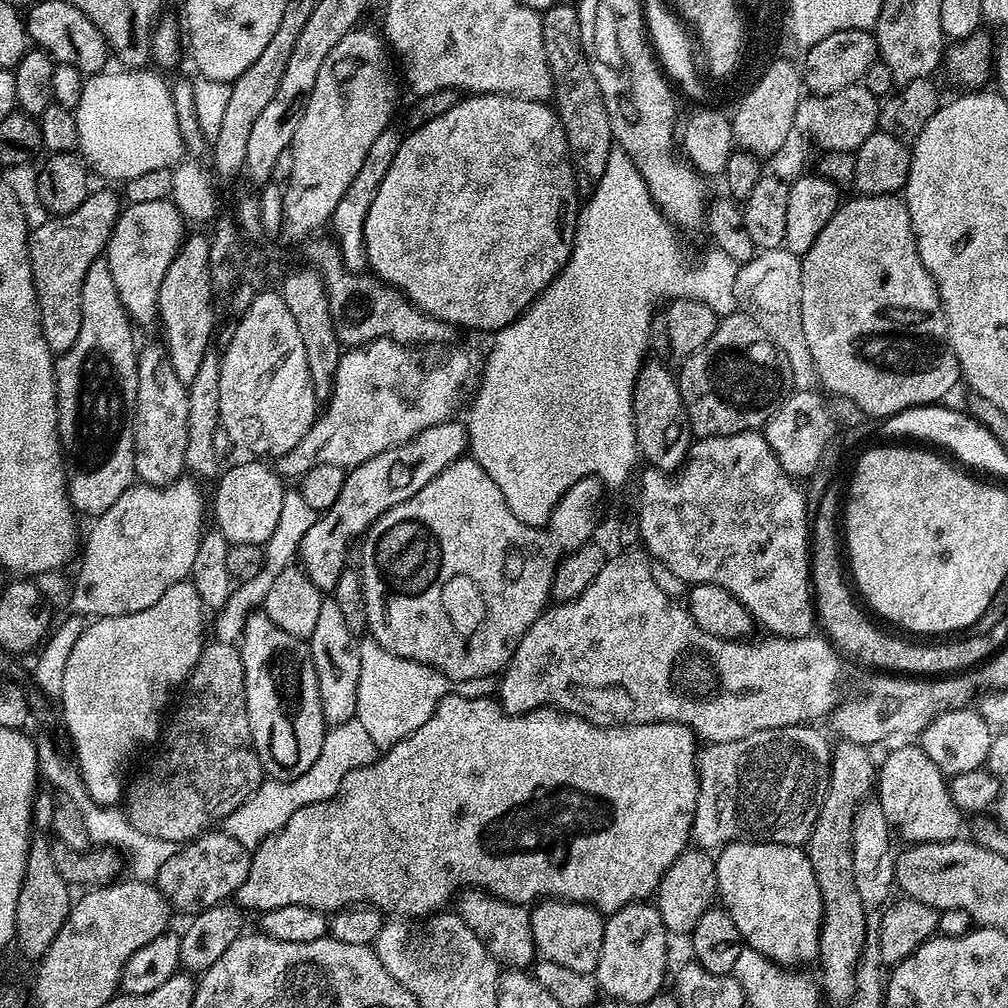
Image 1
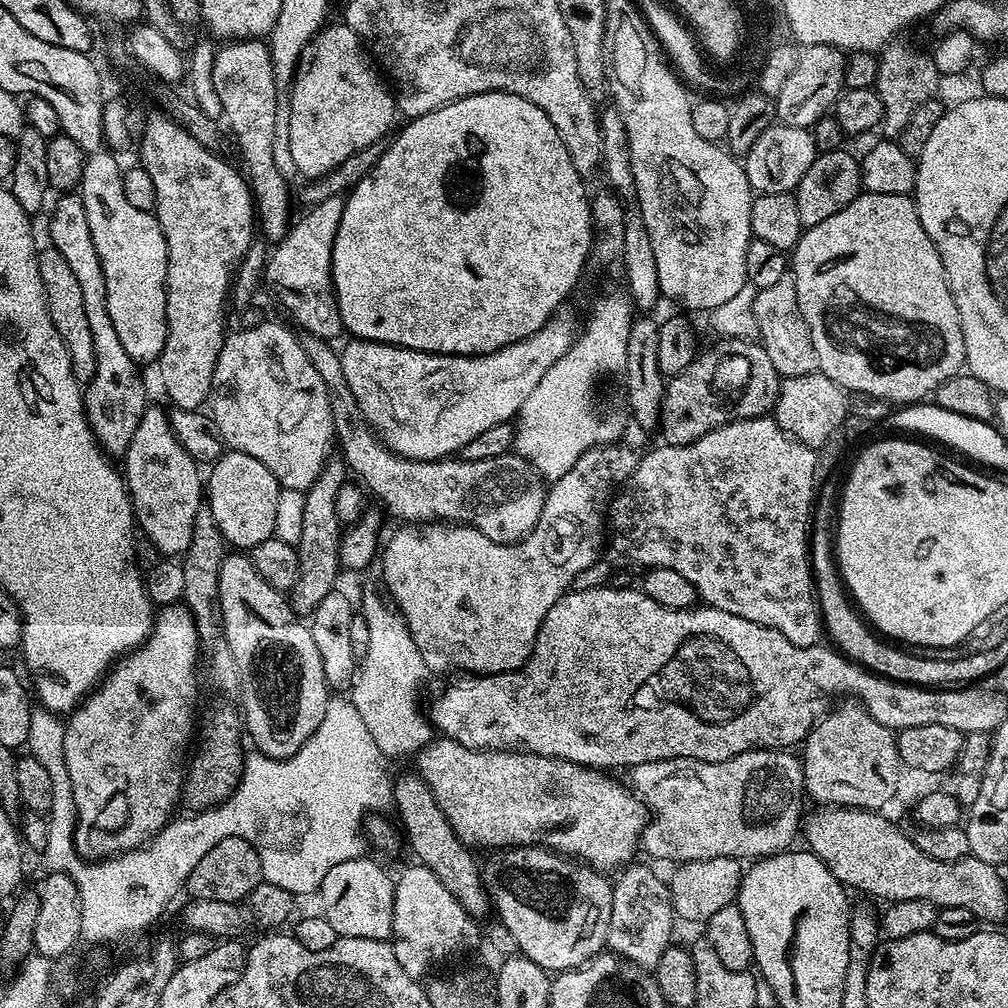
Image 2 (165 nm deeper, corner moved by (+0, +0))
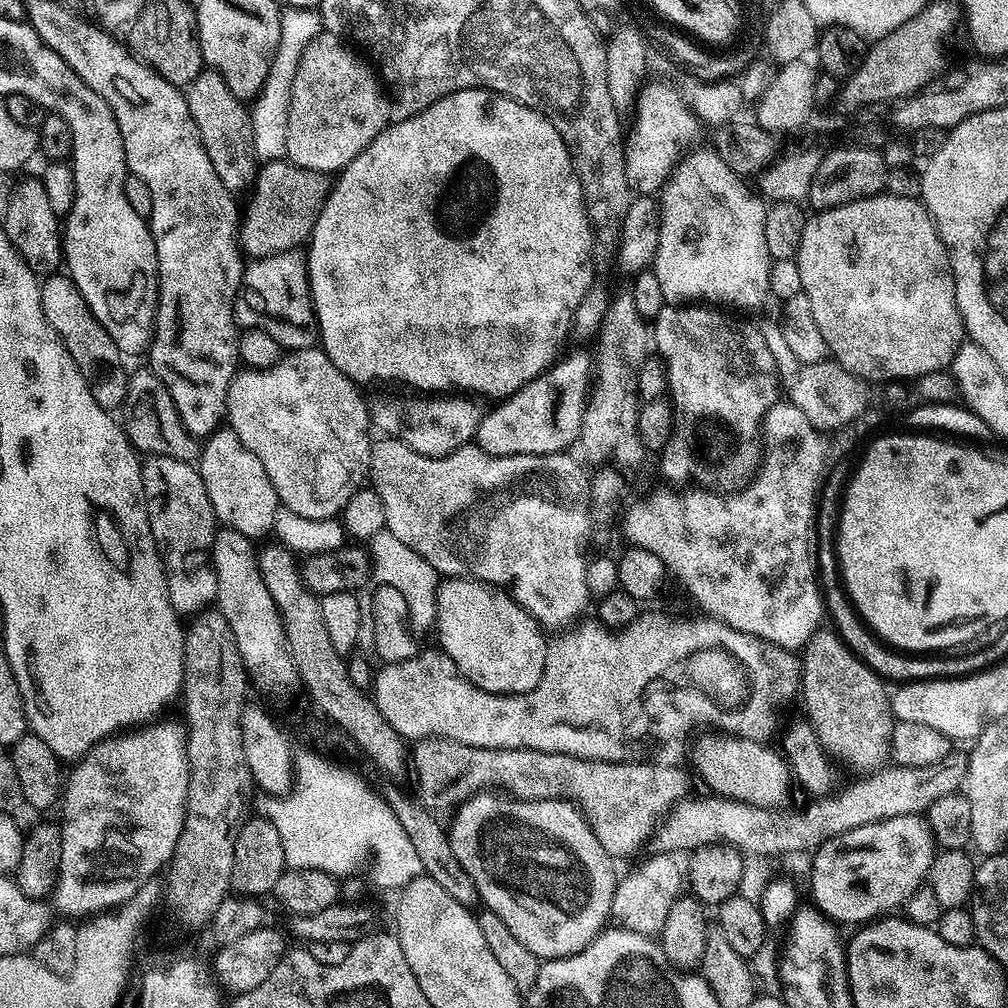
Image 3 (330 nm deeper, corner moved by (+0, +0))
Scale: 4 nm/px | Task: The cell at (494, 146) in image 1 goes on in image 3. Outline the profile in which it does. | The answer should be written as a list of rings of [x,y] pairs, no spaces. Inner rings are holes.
[[[471,88],[470,90],[458,90],[438,102],[434,102],[426,110],[414,114],[414,118],[406,118],[397,124],[389,123],[354,158],[343,170],[335,177],[332,193],[326,198],[322,206],[322,214],[318,214],[318,222],[314,226],[310,239],[306,244],[306,255],[308,257],[308,285],[312,291],[312,308],[316,311],[316,324],[320,327],[319,343],[322,345],[324,353],[346,374],[351,380],[355,380],[357,385],[364,386],[367,380],[397,380],[400,384],[409,384],[416,388],[420,394],[448,394],[453,390],[463,390],[468,394],[480,396],[496,396],[503,398],[512,396],[526,382],[530,382],[535,376],[540,376],[547,372],[557,359],[556,351],[560,348],[560,343],[567,338],[568,332],[573,331],[576,311],[586,293],[592,291],[594,281],[592,281],[592,248],[594,249],[594,233],[591,224],[588,223],[588,211],[584,205],[584,195],[582,186],[576,177],[576,168],[572,165],[572,155],[568,153],[567,146],[562,142],[558,130],[548,121],[548,117],[542,112],[535,112],[533,108],[527,108],[524,104],[519,104],[517,100],[512,100],[508,96],[499,96],[496,92],[487,92],[485,88]]]

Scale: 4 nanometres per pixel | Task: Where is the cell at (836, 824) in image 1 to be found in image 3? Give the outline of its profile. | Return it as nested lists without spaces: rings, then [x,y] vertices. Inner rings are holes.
[[[817,630],[802,649],[800,683],[804,708],[808,711],[807,723],[811,724],[821,747],[835,763],[837,760],[853,768],[856,774],[874,772],[885,767],[890,756],[888,747],[894,717],[889,689],[885,681],[844,645],[835,631],[824,631]]]

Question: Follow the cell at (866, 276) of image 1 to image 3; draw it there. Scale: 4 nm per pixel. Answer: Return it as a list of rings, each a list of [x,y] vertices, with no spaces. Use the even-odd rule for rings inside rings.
[[[881,194],[855,200],[846,206],[826,208],[812,215],[805,219],[802,246],[798,246],[795,261],[801,275],[803,291],[806,298],[810,298],[810,310],[814,310],[814,322],[818,322],[818,330],[822,333],[822,338],[826,338],[826,346],[831,359],[865,382],[873,382],[872,380],[916,382],[921,376],[928,375],[932,371],[945,371],[951,365],[954,354],[960,349],[960,345],[965,343],[966,333],[956,301],[956,287],[952,277],[952,267],[948,261],[948,251],[938,234],[935,222],[932,221],[932,215],[928,213],[923,203],[920,200]]]

